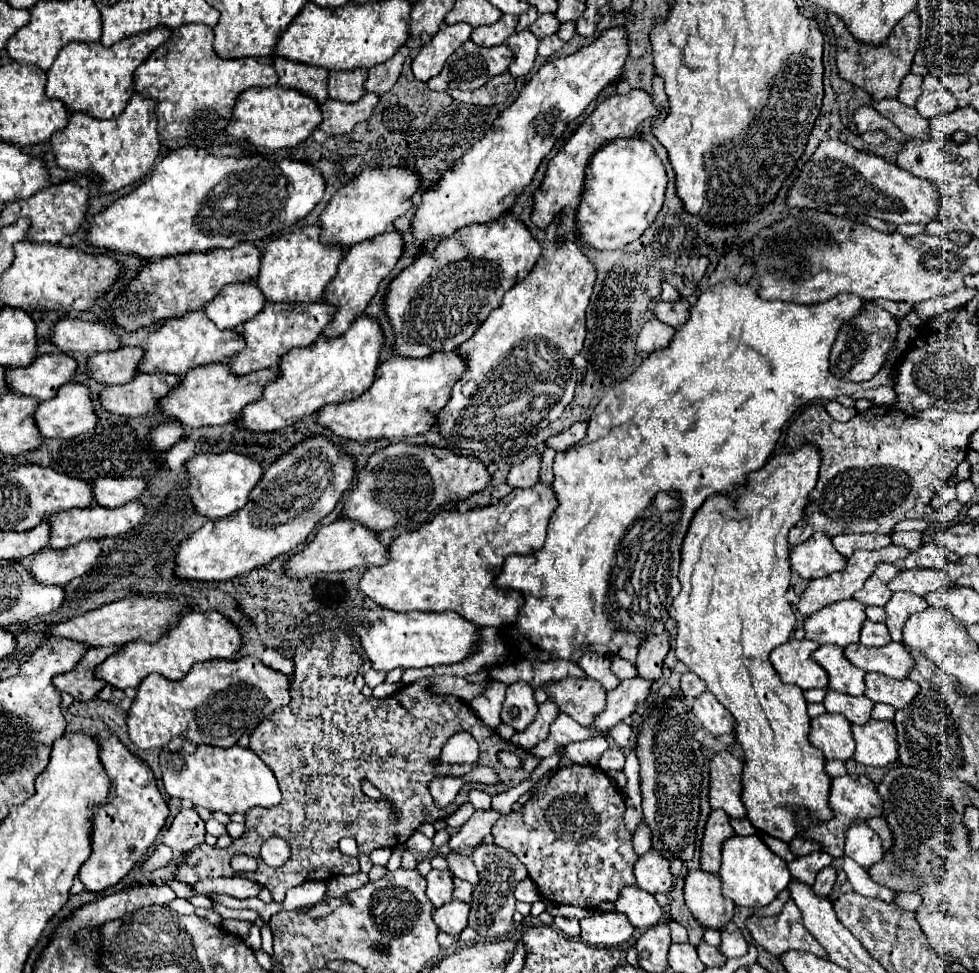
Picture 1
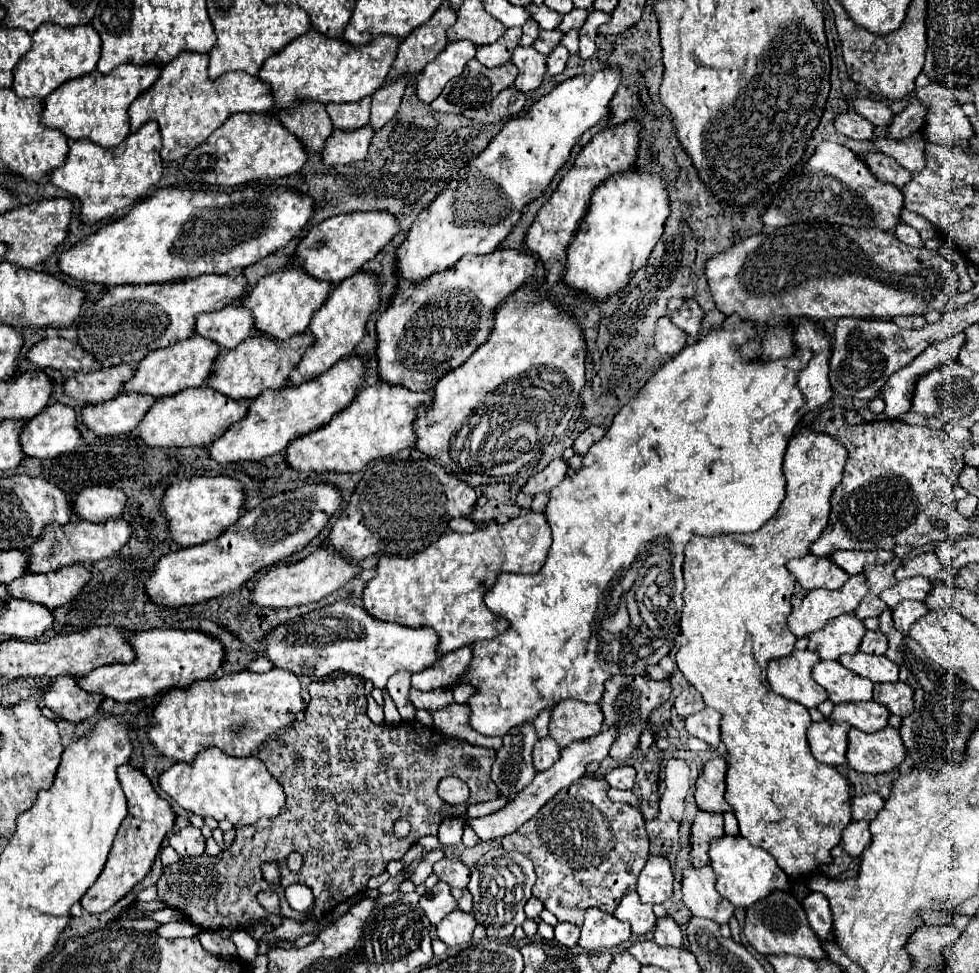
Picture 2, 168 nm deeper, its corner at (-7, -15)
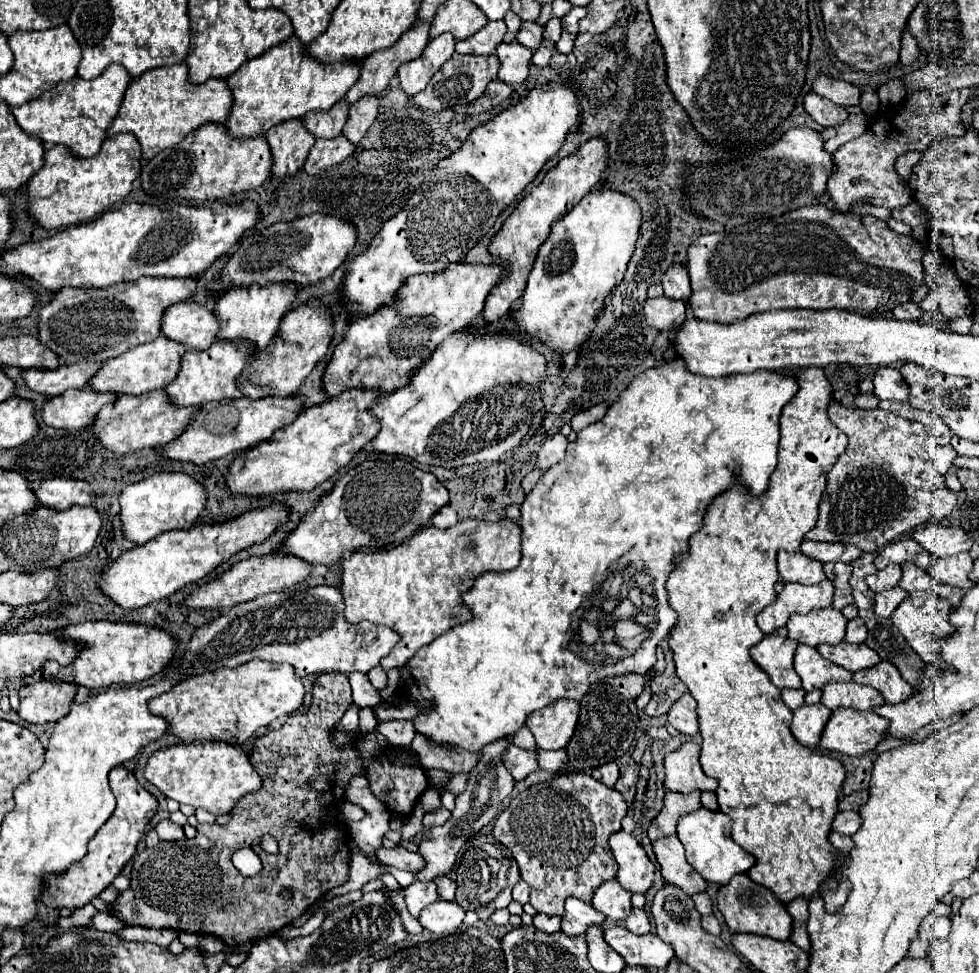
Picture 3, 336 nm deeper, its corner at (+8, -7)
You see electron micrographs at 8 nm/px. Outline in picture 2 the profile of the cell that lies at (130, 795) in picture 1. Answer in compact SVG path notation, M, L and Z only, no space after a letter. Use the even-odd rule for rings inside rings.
M125 763L123 767L119 767L117 775L119 775L119 783L127 795L127 801L129 801L129 815L125 817L125 821L121 823L121 827L117 831L113 849L109 853L109 859L107 859L95 887L89 887L87 895L83 895L83 899L79 901L81 907L89 913L105 913L119 899L123 899L139 881L143 881L143 877L149 873L149 869L155 861L155 855L159 853L159 847L161 847L165 835L171 831L171 827L175 823L175 813L173 813L171 805L155 793L155 789L145 773L141 773L139 769Z

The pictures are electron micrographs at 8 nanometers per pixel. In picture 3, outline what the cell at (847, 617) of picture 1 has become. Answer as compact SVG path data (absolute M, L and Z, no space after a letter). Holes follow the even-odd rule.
M828 607L810 611L806 615L794 613L786 623L786 629L790 639L810 647L818 647L820 643L838 645L844 639L846 623L848 619L838 609Z

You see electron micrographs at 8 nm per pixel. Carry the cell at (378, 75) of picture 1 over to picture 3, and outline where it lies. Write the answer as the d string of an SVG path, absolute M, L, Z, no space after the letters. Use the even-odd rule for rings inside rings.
M366 95L364 99L360 99L360 103L350 105L350 113L348 113L348 121L344 125L344 137L348 137L354 145L360 143L360 139L364 137L364 133L368 131L368 127L372 125L372 121L378 115L378 105L380 105L380 97L370 97Z

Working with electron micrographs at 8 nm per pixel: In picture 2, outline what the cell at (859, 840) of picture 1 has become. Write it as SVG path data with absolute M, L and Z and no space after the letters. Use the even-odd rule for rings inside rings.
M851 821L841 837L841 845L845 847L845 851L853 857L861 857L863 847L867 847L867 841L871 841L871 833L869 833L869 823L867 821Z

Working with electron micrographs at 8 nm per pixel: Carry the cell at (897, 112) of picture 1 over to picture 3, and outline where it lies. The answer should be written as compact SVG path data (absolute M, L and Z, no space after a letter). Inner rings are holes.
M818 75L812 87L814 87L814 93L818 93L842 107L858 107L860 105L860 89L852 83L830 79L826 75Z

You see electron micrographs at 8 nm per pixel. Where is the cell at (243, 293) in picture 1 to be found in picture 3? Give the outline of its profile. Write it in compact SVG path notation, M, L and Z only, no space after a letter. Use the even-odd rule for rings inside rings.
M194 301L176 303L164 313L162 333L188 345L190 349L204 351L218 341L216 313L206 305L198 305Z

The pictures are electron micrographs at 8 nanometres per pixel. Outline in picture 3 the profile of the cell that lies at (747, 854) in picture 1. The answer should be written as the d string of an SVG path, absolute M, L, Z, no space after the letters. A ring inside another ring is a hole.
M700 807L698 811L692 811L684 815L678 821L678 839L682 841L686 849L688 863L694 867L694 871L704 877L706 881L712 881L716 885L728 883L734 875L746 873L754 867L754 855L748 855L742 847L738 847L730 837L730 817L720 811L708 811Z

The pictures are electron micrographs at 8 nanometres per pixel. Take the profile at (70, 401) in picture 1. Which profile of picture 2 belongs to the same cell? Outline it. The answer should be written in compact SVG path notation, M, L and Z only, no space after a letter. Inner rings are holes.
M51 401L39 415L29 419L21 433L19 443L27 457L49 459L79 447L75 411L67 405Z

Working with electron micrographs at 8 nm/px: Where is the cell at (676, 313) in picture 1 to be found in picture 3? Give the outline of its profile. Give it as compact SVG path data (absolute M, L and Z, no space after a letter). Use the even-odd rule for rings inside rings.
M682 265L670 267L668 273L662 277L662 287L664 287L664 295L666 295L668 299L688 301L688 299L690 299L688 269L682 267Z

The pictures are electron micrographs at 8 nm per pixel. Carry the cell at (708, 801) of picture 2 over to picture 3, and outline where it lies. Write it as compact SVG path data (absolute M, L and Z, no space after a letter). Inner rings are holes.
M690 741L680 749L672 751L664 759L666 781L664 785L670 791L716 791L716 779L704 775L700 765L700 745Z

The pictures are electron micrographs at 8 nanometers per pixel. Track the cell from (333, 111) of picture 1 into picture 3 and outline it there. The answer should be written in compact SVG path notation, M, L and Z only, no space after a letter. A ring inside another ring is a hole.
M342 135L336 139L316 139L314 147L308 153L308 159L304 163L306 173L320 173L322 169L342 163L348 155L352 155L356 149L354 143L348 143Z

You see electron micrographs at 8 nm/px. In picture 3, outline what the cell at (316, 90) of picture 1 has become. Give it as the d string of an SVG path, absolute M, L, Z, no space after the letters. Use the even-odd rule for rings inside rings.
M288 119L288 123L278 123L266 133L274 157L274 175L294 175L302 169L310 147L314 145L314 135L306 131L300 119Z

